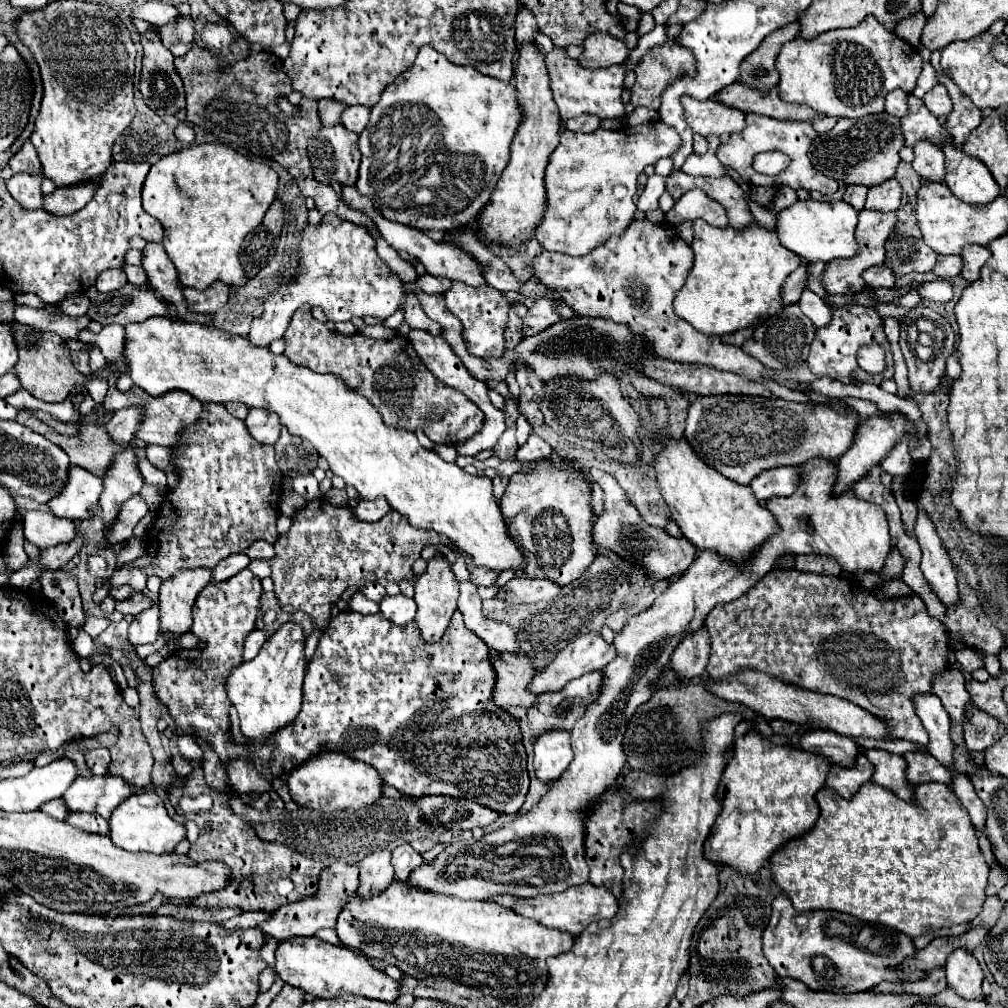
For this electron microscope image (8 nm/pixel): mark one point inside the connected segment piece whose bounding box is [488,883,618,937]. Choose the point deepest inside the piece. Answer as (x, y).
(572, 910)

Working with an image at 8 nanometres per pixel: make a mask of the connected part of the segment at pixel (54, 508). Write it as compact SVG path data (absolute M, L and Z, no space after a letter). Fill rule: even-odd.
M70 467L64 491L46 505L52 515L82 521L94 517L102 493L102 479L82 467Z

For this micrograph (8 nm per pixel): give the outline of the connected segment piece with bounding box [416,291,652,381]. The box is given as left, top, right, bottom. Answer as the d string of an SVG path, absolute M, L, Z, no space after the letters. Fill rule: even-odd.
M416 291L416 297L424 309L424 313L442 325L442 337L450 343L450 347L454 347L454 351L458 353L458 357L462 359L462 363L466 365L466 369L480 381L504 381L508 371L512 367L516 367L518 361L524 361L530 369L536 371L536 375L542 381L550 381L556 377L566 377L566 375L578 375L578 379L594 379L594 375L598 375L598 371L610 371L614 375L622 375L628 373L630 367L634 365L634 359L638 359L638 347L642 347L642 351L652 351L652 347L644 341L638 339L638 335L630 335L630 331L626 331L626 327L618 325L618 323L610 323L608 319L590 319L590 317L578 317L578 319L570 319L570 321L558 321L556 325L548 327L546 331L534 335L534 337L526 337L520 341L518 347L504 351L504 355L500 359L480 359L468 353L464 339L462 339L462 321L448 311L444 295L426 295L422 291Z

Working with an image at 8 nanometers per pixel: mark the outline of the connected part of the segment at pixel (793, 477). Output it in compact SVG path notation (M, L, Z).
M776 467L776 469L768 469L756 475L750 481L750 489L758 501L766 501L774 495L780 495L780 497L792 495L796 481L798 481L796 467Z

